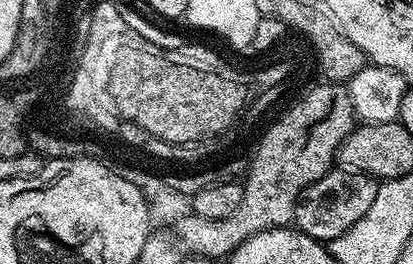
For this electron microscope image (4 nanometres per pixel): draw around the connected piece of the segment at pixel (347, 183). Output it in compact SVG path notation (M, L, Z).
M334 167L315 183L308 185L299 195L292 224L307 236L314 237L316 241L334 241L336 237L343 235L343 231L355 227L355 223L363 219L363 214L371 208L371 203L375 200L377 187L378 182L365 173Z

